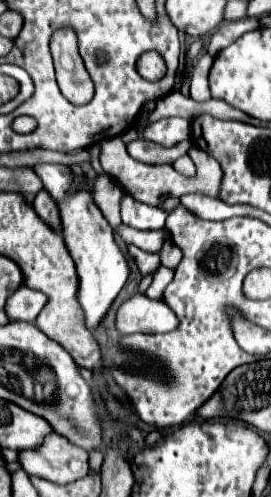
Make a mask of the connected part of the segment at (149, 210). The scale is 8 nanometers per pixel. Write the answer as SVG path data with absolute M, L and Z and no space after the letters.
M123 195L121 199L121 219L125 225L133 229L163 229L169 211L161 207L151 207L135 201L131 195Z

